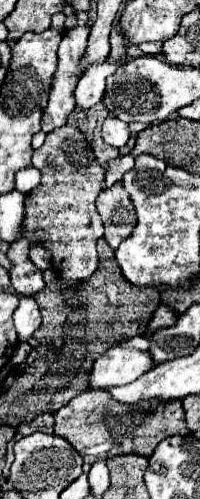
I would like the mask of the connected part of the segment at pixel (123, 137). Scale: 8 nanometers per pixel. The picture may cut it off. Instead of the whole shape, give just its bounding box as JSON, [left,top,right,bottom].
[103,117,129,147]

